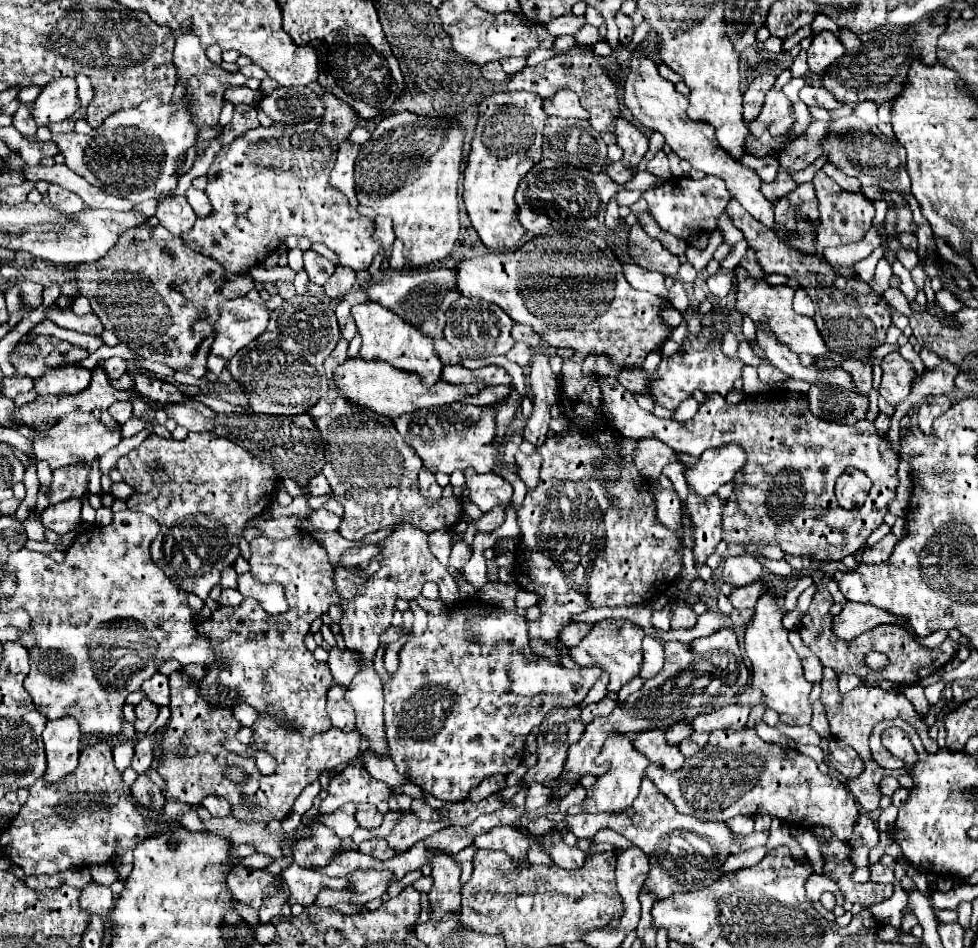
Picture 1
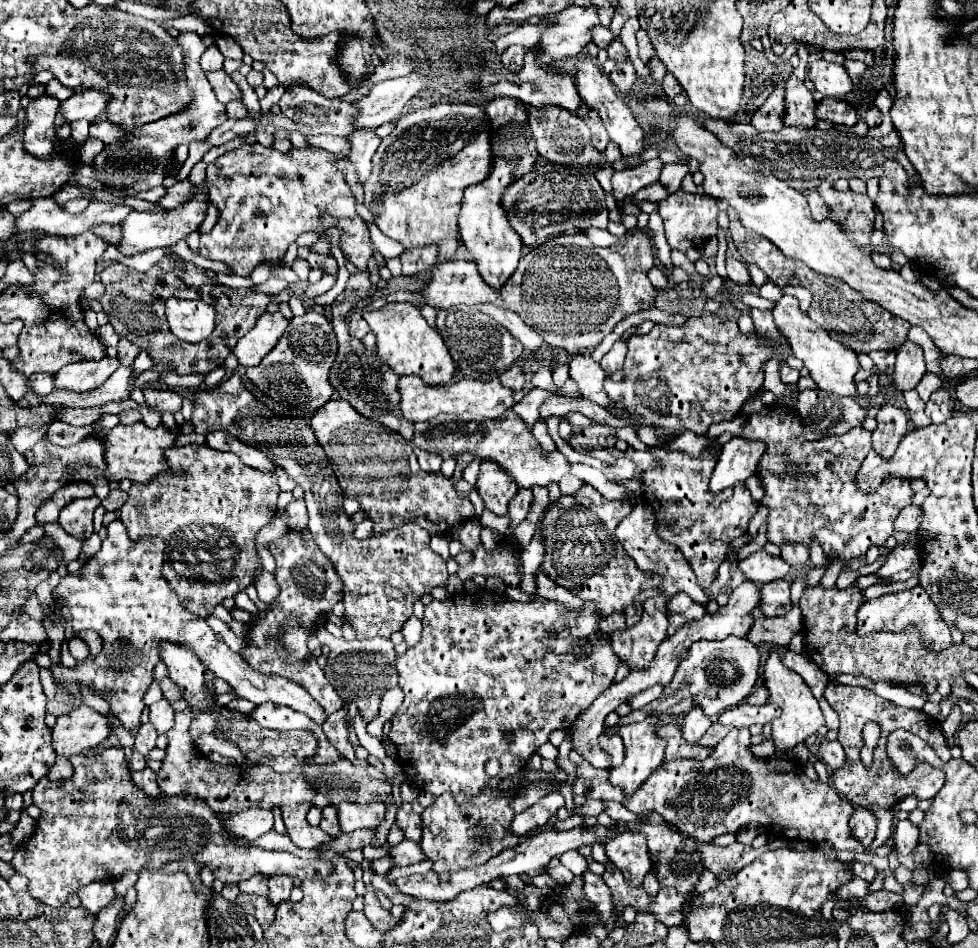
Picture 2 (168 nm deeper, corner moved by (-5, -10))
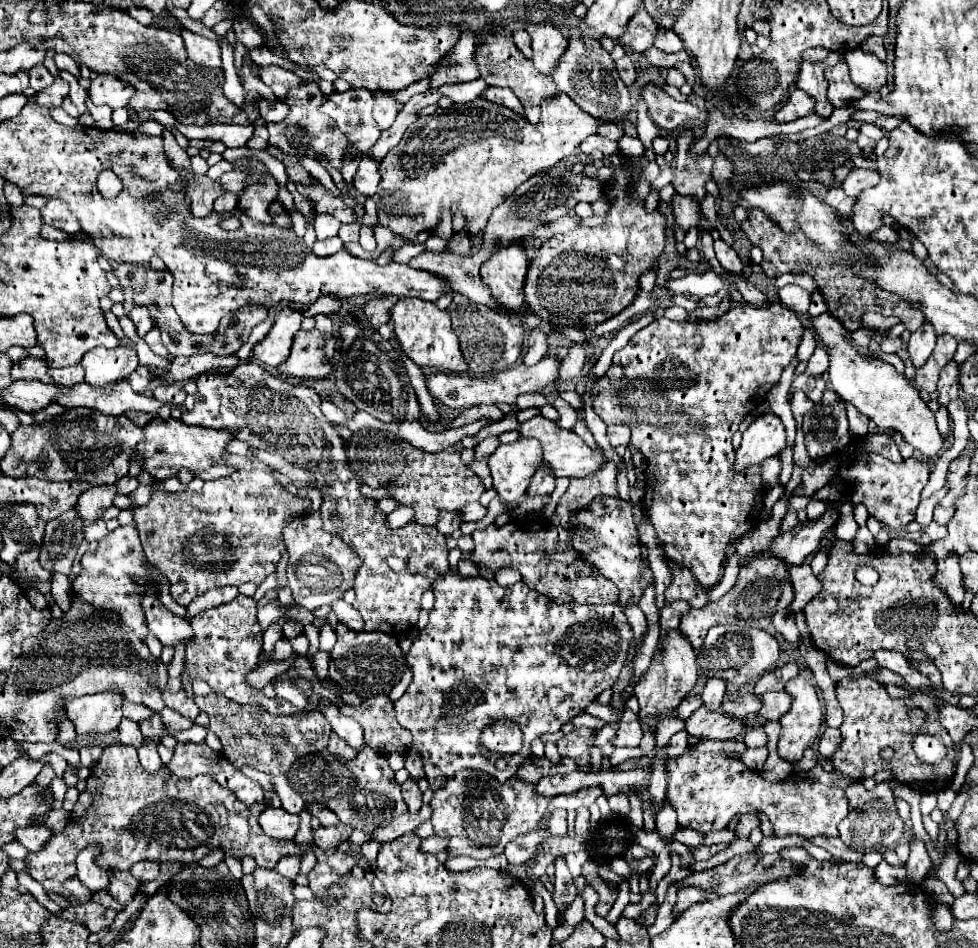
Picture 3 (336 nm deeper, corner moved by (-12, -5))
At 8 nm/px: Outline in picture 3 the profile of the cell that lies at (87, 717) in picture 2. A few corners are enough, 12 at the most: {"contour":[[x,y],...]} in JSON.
{"contour":[[107,690],[67,704],[79,734],[119,726],[123,692]]}

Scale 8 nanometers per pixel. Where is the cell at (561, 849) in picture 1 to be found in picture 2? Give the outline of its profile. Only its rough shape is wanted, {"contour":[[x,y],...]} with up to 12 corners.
{"contour":[[586,869],[584,881],[586,899],[596,903],[604,915],[612,907],[610,891],[602,877]]}

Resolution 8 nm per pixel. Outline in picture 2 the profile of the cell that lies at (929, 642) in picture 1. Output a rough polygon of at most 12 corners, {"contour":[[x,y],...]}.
{"contour":[[920,587],[870,599],[856,635],[920,631],[924,649],[952,645],[948,625]]}

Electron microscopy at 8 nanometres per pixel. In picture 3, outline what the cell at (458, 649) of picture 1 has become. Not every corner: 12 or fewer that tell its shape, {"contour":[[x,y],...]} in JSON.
{"contour":[[449,568],[395,702],[435,792],[617,682],[621,606]]}

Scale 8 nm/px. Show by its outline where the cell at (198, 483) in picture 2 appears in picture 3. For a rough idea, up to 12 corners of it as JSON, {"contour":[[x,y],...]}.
{"contour":[[241,456],[199,492],[133,510],[181,606],[225,580],[261,584],[311,512]]}

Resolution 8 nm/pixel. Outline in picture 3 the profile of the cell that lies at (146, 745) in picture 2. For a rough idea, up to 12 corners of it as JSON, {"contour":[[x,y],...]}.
{"contour":[[165,708],[163,720],[171,730],[185,730],[193,720],[183,718],[179,712]]}

